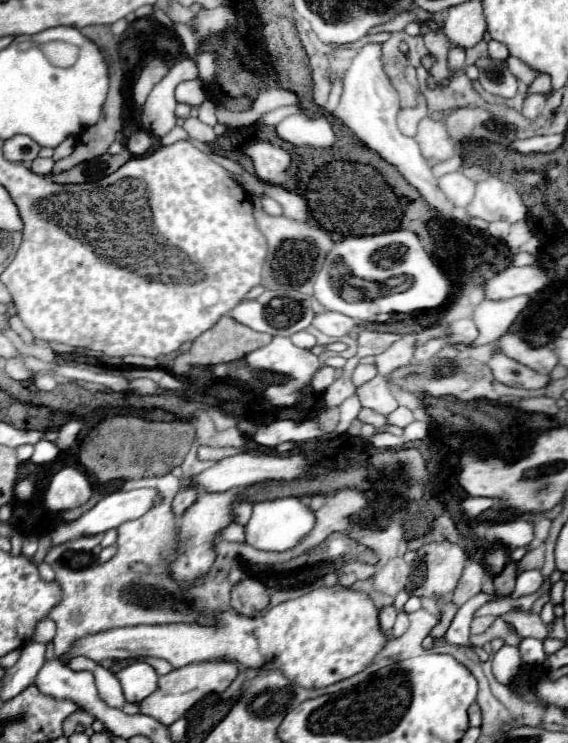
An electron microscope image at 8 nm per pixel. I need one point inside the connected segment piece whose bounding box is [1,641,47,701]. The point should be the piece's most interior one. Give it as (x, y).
(21, 675)

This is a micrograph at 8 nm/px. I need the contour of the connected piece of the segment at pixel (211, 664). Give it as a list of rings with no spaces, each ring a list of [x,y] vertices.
[[[223,659],[191,663],[191,665],[185,665],[181,669],[173,669],[171,673],[159,677],[157,689],[151,695],[147,695],[143,701],[139,701],[137,707],[143,715],[153,717],[153,719],[161,721],[163,725],[171,725],[179,717],[183,717],[185,711],[191,709],[207,693],[225,691],[231,685],[231,681],[237,677],[237,673],[239,673],[239,665],[235,661],[223,661]]]

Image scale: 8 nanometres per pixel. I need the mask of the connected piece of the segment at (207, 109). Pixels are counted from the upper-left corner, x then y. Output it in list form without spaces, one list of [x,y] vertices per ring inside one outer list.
[[[205,101],[199,109],[199,119],[203,121],[203,123],[207,123],[207,125],[215,125],[217,123],[217,117],[215,117],[215,105],[211,103],[211,101]]]

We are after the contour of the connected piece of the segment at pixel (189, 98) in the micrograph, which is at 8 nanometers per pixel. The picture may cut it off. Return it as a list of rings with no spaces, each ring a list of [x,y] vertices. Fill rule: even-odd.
[[[193,79],[193,81],[179,83],[177,89],[175,89],[175,99],[179,103],[187,103],[191,107],[199,107],[205,101],[205,93],[203,93],[203,87],[201,87],[201,81]]]

